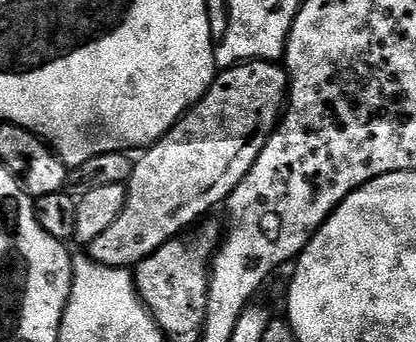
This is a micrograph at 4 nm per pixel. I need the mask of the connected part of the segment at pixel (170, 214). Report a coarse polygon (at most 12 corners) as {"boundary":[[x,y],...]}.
{"boundary":[[274,61],[222,70],[134,162],[90,260],[130,270],[222,206],[285,108]]}

